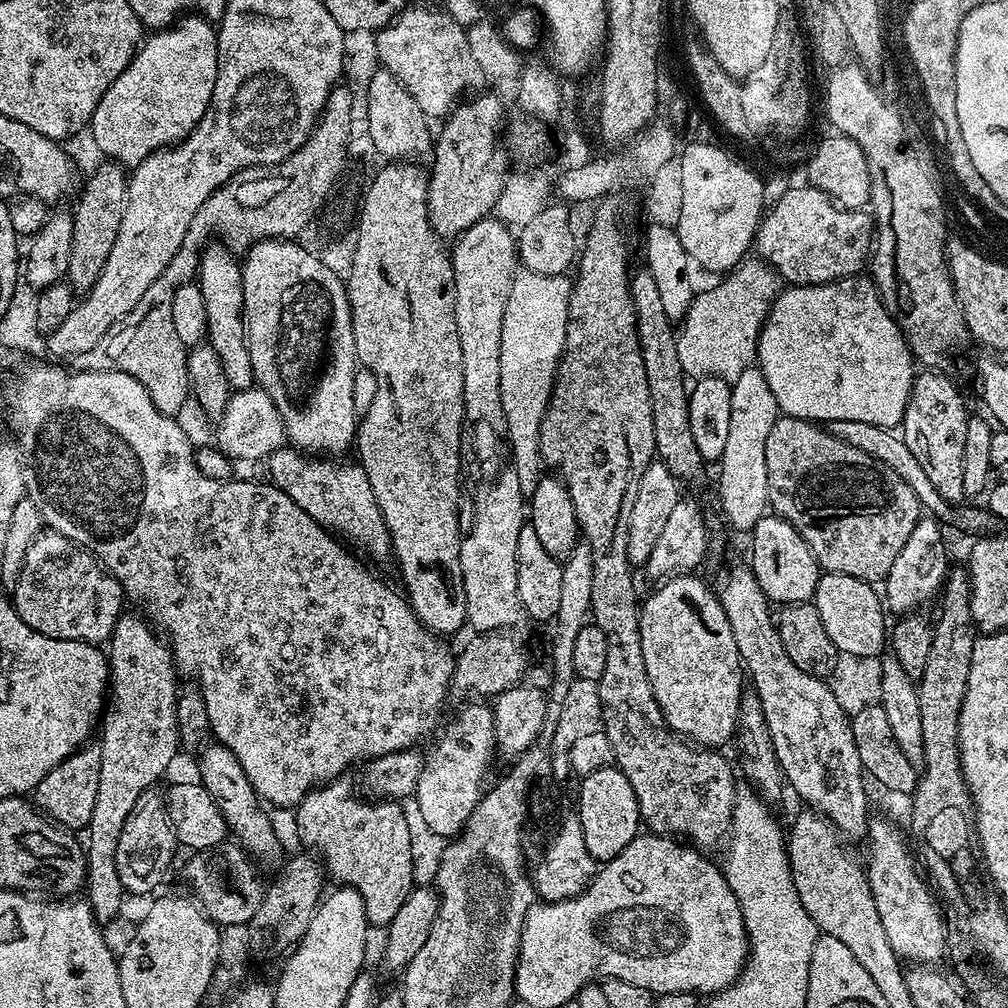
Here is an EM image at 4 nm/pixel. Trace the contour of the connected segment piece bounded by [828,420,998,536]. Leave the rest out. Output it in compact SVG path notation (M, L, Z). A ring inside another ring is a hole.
M831 420L828 424L828 431L832 436L840 441L855 446L871 457L878 458L884 465L890 466L892 470L905 482L910 490L914 491L915 497L918 498L921 507L933 519L940 521L941 525L953 526L954 529L973 536L981 536L991 533L998 524L996 517L985 507L959 505L958 507L946 502L938 493L938 490L932 485L927 473L923 471L923 467L919 465L918 458L911 454L910 448L906 446L903 437L894 433L891 429L878 426L872 426L866 422L846 422L845 420Z

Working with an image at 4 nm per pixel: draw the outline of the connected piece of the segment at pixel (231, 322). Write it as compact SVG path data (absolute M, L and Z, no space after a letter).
M209 242L200 254L198 283L202 290L202 302L206 304L208 335L206 342L218 354L222 374L226 374L229 389L253 387L248 331L244 325L244 291L242 290L242 264L237 253L225 244Z

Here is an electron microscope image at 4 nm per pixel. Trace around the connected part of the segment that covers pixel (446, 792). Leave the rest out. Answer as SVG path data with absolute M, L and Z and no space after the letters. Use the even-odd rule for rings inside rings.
M491 707L470 708L444 732L432 753L427 753L424 769L414 793L414 801L424 815L424 824L436 836L460 835L470 814L486 791L484 779L492 768L492 752L497 751Z

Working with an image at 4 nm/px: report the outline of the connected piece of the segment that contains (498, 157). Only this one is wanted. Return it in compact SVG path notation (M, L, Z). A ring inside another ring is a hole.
M473 95L468 98L473 100L457 103L441 123L445 124L440 132L438 128L435 133L430 157L432 172L430 168L428 176L428 217L441 238L455 238L479 220L489 219L495 213L498 194L502 194L502 186L508 181L509 153L502 143L505 101L499 95L491 95Z

